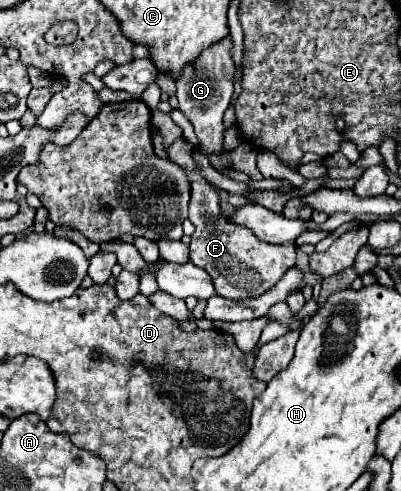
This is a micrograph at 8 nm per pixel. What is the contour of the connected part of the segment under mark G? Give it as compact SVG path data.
M227 36L221 42L217 42L215 46L203 50L203 54L195 60L195 64L185 66L181 78L177 80L179 110L193 124L195 136L201 144L201 154L209 158L209 164L217 172L233 170L231 160L221 156L225 152L225 148L223 148L223 132L225 132L223 114L233 96L233 74L235 74L235 66L231 60L231 38Z

